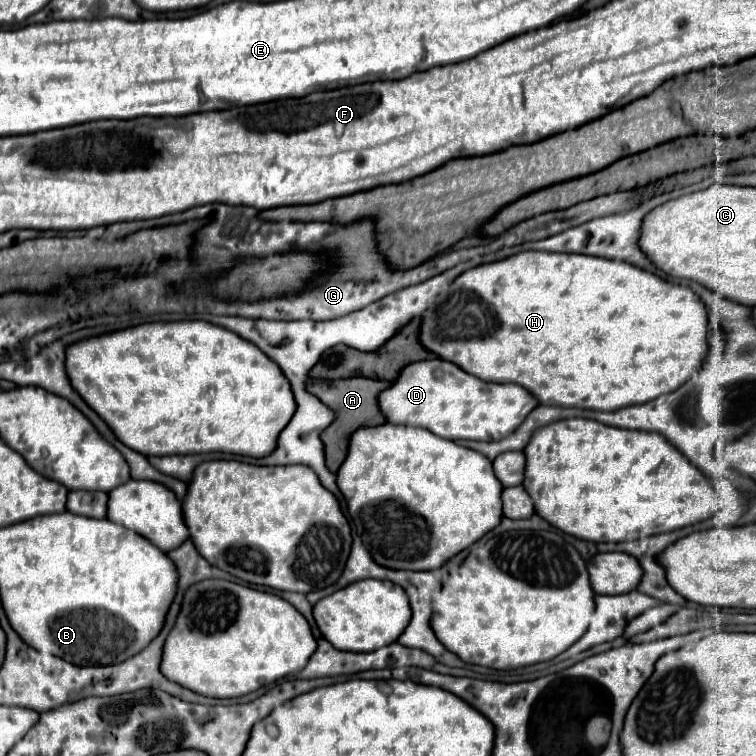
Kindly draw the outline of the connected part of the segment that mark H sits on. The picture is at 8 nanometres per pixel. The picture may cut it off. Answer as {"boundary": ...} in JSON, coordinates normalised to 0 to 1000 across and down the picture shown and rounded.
{"boundary":[[[688,333],[672,339],[667,344],[635,349],[611,360],[603,370],[585,381],[585,386],[574,394],[574,399],[558,415],[556,431],[556,455],[574,466],[579,474],[593,476],[622,492],[624,497],[640,505],[677,505],[696,513],[714,534],[722,537],[746,537],[746,540],[780,540],[780,542],[820,542],[836,534],[852,534],[865,529],[873,521],[884,521],[894,516],[899,508],[921,492],[937,466],[937,413],[931,413],[931,402],[921,397],[921,389],[907,378],[892,378],[870,365],[852,360],[847,354],[836,354],[836,349],[820,349],[817,344],[794,344],[786,339],[767,336],[733,336],[733,333]]]}

